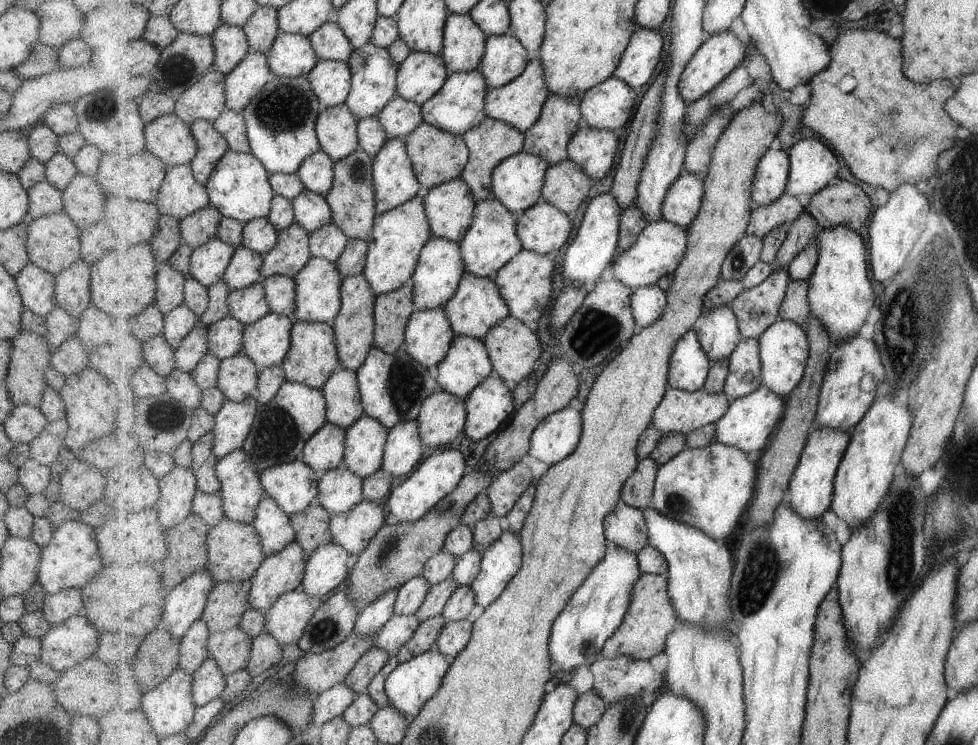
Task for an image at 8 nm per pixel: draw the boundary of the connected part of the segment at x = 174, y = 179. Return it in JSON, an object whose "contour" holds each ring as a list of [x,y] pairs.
{"contour":[[[191,163],[171,166],[156,202],[162,215],[181,221],[210,206],[206,186],[195,180]]]}

